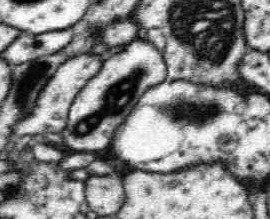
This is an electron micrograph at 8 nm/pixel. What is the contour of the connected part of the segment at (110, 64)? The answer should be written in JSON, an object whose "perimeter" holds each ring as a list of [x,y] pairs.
{"perimeter":[[[135,36],[123,50],[103,62],[98,74],[73,99],[69,124],[62,134],[65,145],[77,152],[90,153],[108,148],[117,127],[133,112],[137,101],[149,88],[167,81],[167,74],[163,53],[152,42]]]}

